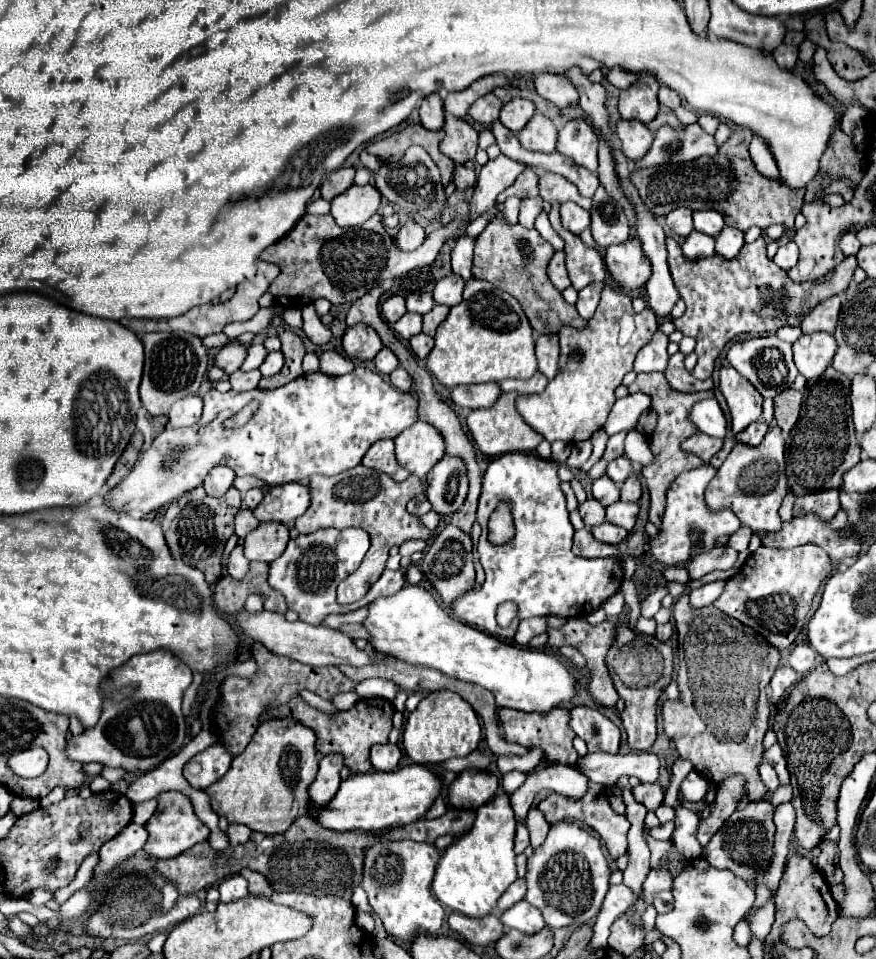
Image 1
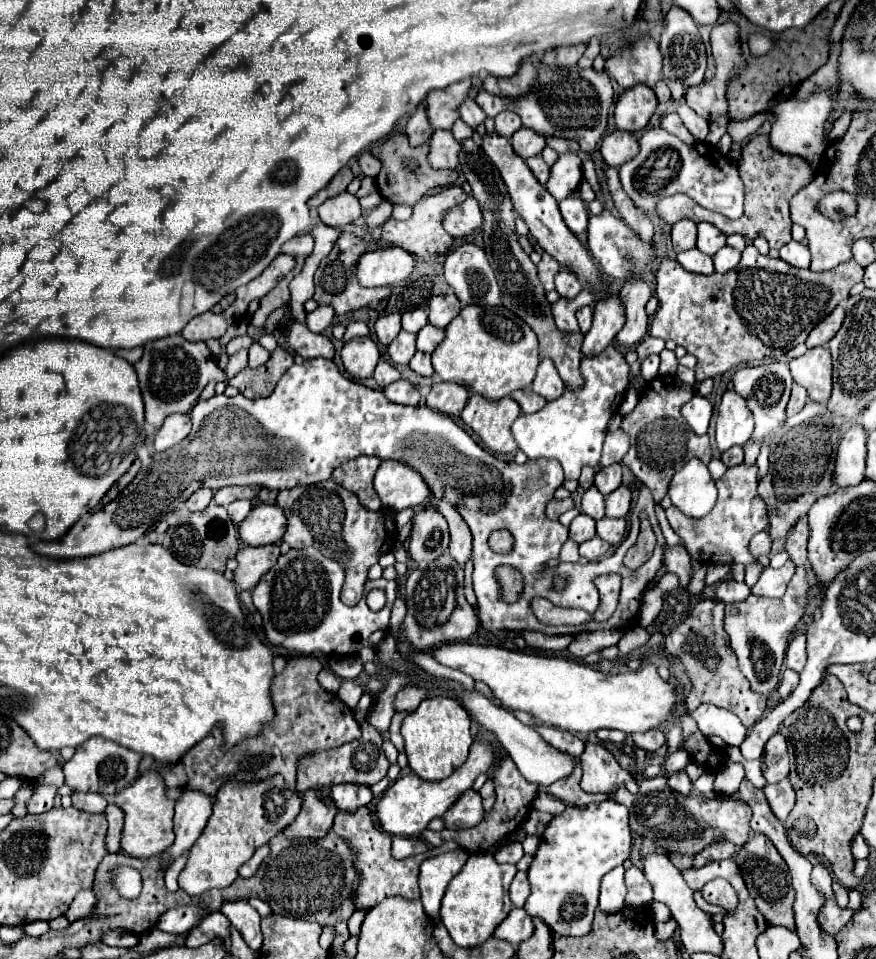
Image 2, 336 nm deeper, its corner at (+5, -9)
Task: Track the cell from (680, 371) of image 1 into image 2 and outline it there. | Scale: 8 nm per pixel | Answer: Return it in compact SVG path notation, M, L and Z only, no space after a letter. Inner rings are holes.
M660 375L650 381L640 393L636 409L622 419L622 429L630 435L630 451L622 463L634 473L634 477L652 491L656 503L660 503L668 491L672 475L692 457L710 463L712 451L708 435L692 435L692 429L680 417L680 407L694 397L694 387L682 383L676 375Z

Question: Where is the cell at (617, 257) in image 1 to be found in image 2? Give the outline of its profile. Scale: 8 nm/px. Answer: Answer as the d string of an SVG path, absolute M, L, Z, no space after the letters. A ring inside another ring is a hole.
M608 293L600 297L594 305L594 321L590 331L584 335L582 353L584 355L596 355L608 347L608 343L614 341L616 333L624 325L624 307L618 293Z

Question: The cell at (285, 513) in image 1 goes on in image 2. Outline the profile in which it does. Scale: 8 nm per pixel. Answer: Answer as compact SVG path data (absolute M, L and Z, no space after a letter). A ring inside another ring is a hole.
M256 505L244 523L238 525L240 539L246 545L270 545L282 541L286 531L286 515L278 505Z

